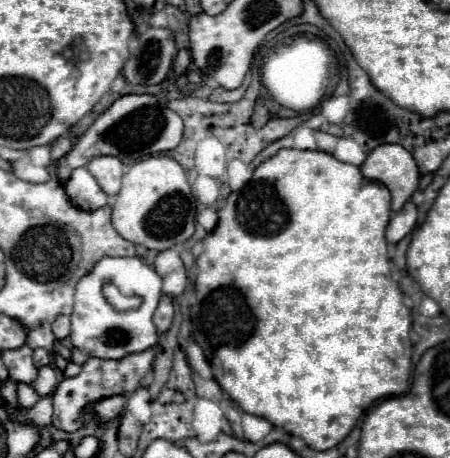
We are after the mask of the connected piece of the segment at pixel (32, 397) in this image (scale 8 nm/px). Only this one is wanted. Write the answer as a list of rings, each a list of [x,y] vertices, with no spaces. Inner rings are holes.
[[[18,384],[18,400],[22,406],[32,408],[40,398],[38,394],[34,394],[34,388],[30,384]]]

